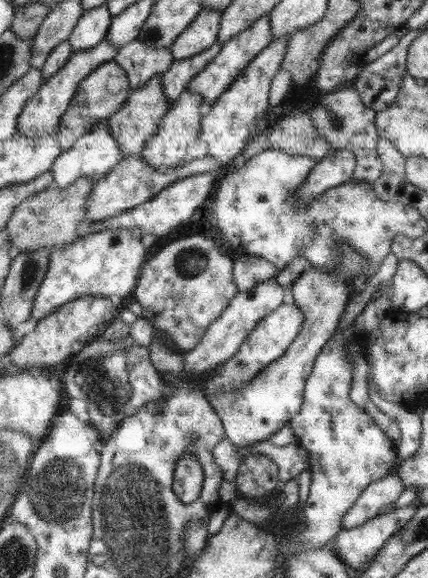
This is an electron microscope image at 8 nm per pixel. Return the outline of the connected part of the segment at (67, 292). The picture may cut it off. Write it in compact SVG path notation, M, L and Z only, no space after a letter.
M130 228L100 230L70 244L54 246L46 277L34 297L32 317L39 320L76 298L90 295L114 298L122 304L124 297L133 293L138 283L138 275L148 251L141 237L134 236L132 232Z

